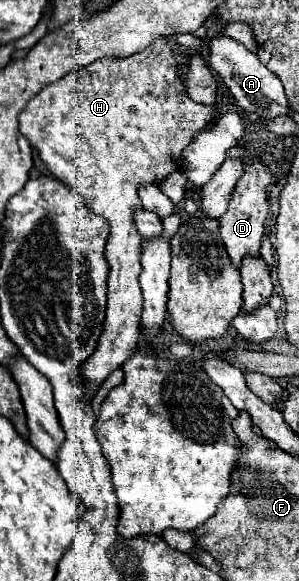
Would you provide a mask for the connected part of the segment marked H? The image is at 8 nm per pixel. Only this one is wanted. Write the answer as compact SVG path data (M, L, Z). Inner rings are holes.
M163 36L161 40L153 42L145 52L137 52L129 58L123 58L123 60L97 60L85 68L79 68L77 72L73 74L67 74L65 78L45 86L29 104L27 108L21 112L21 118L19 118L19 124L21 124L21 134L25 134L31 142L31 146L39 152L39 158L43 160L45 168L57 178L57 180L63 180L67 186L71 186L85 202L85 206L107 220L109 224L109 238L107 238L107 260L111 264L111 272L109 272L109 294L107 294L107 316L105 316L105 322L103 322L103 334L99 338L99 344L97 344L97 350L87 358L85 366L83 366L83 378L85 378L85 384L89 386L89 392L95 392L99 388L99 384L115 370L115 368L121 368L121 364L129 358L129 354L135 350L137 346L137 340L139 340L139 322L141 322L141 310L143 310L143 296L141 296L141 286L139 286L139 274L141 274L141 242L143 238L139 236L137 232L137 226L135 226L135 212L141 210L141 202L139 202L139 196L137 196L137 188L141 184L161 184L169 174L177 172L181 168L181 152L185 150L185 146L193 140L193 136L197 132L201 132L213 118L215 118L215 104L199 104L195 100L189 98L187 94L187 86L179 74L179 66L187 66L189 62L189 54L181 54L177 52L177 42L175 40L169 40L169 36Z

